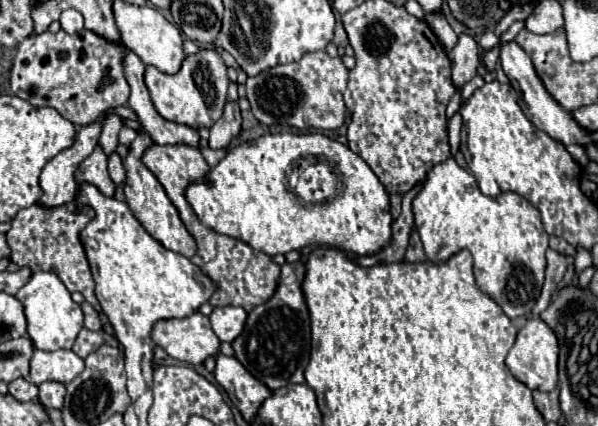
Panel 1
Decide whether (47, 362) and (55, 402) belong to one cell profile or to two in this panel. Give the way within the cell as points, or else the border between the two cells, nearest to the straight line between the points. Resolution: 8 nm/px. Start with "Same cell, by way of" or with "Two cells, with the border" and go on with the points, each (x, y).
Two cells, with the border (38, 387), (43, 382), (46, 381), (57, 381), (62, 382), (66, 385)

